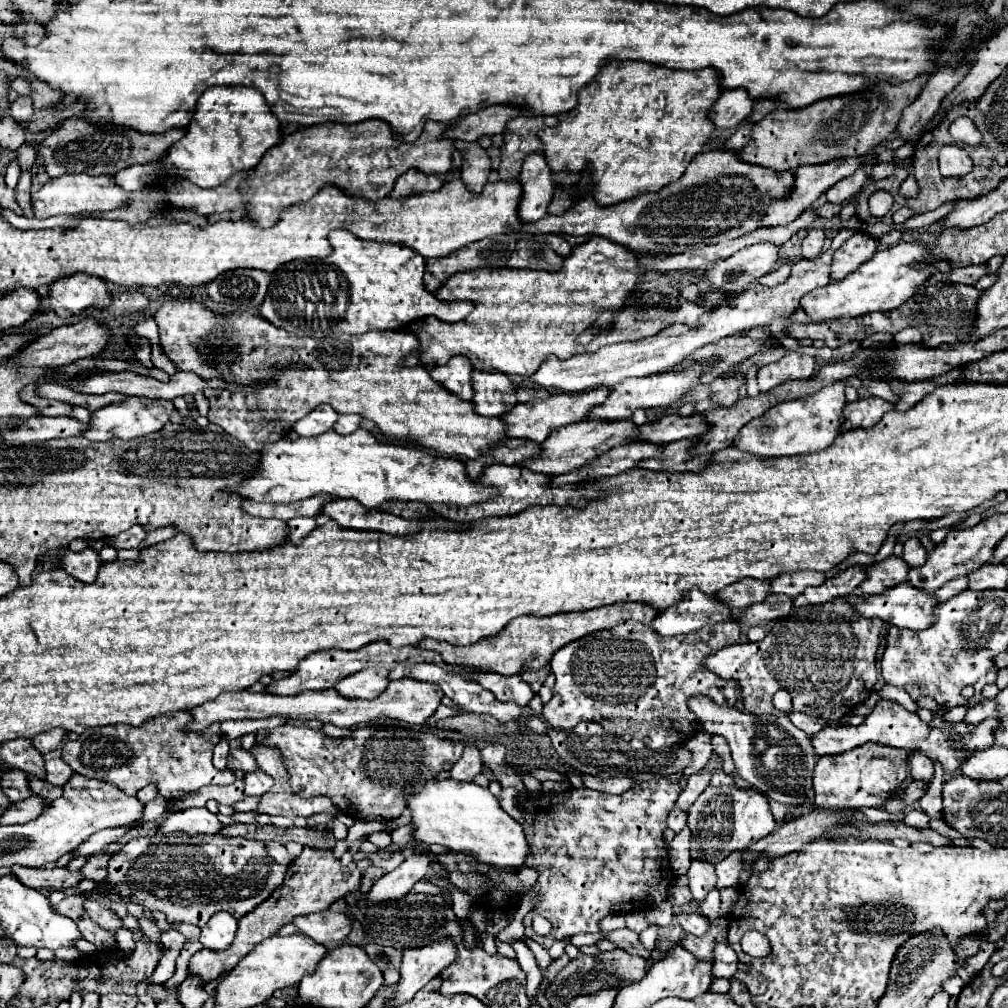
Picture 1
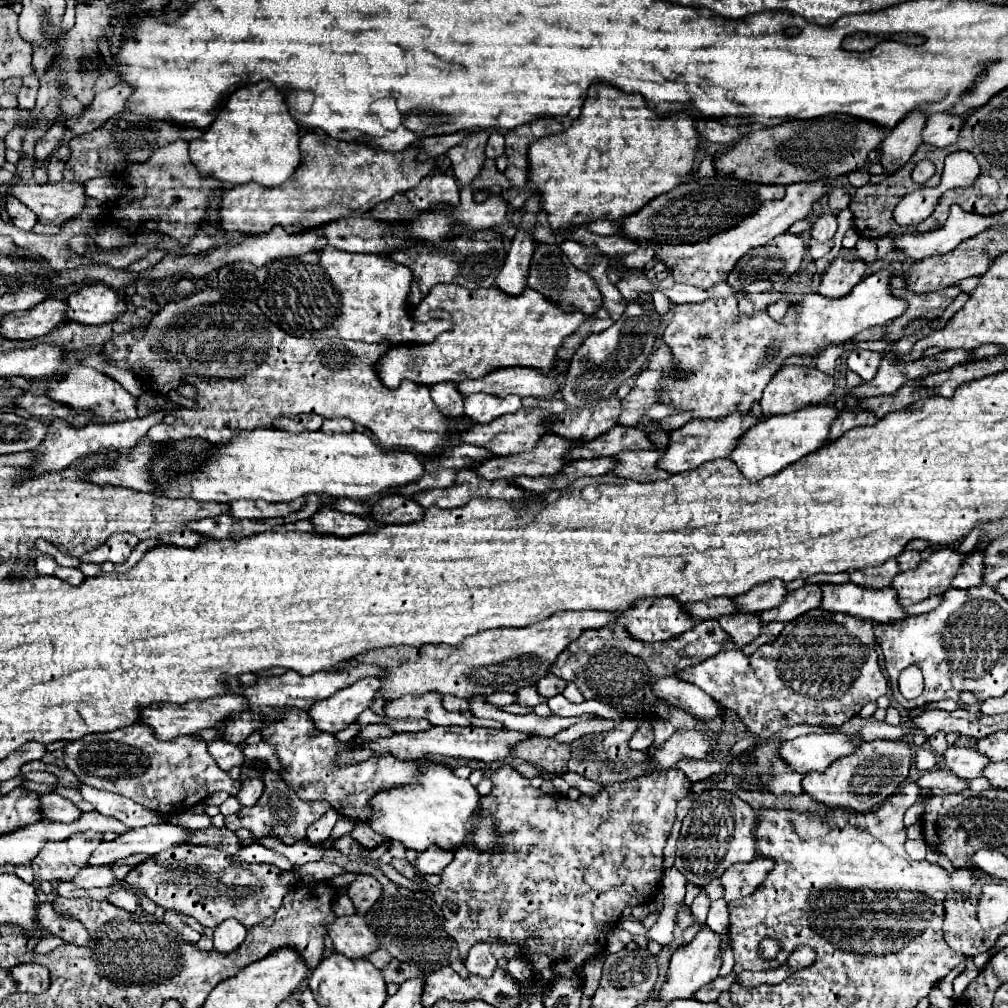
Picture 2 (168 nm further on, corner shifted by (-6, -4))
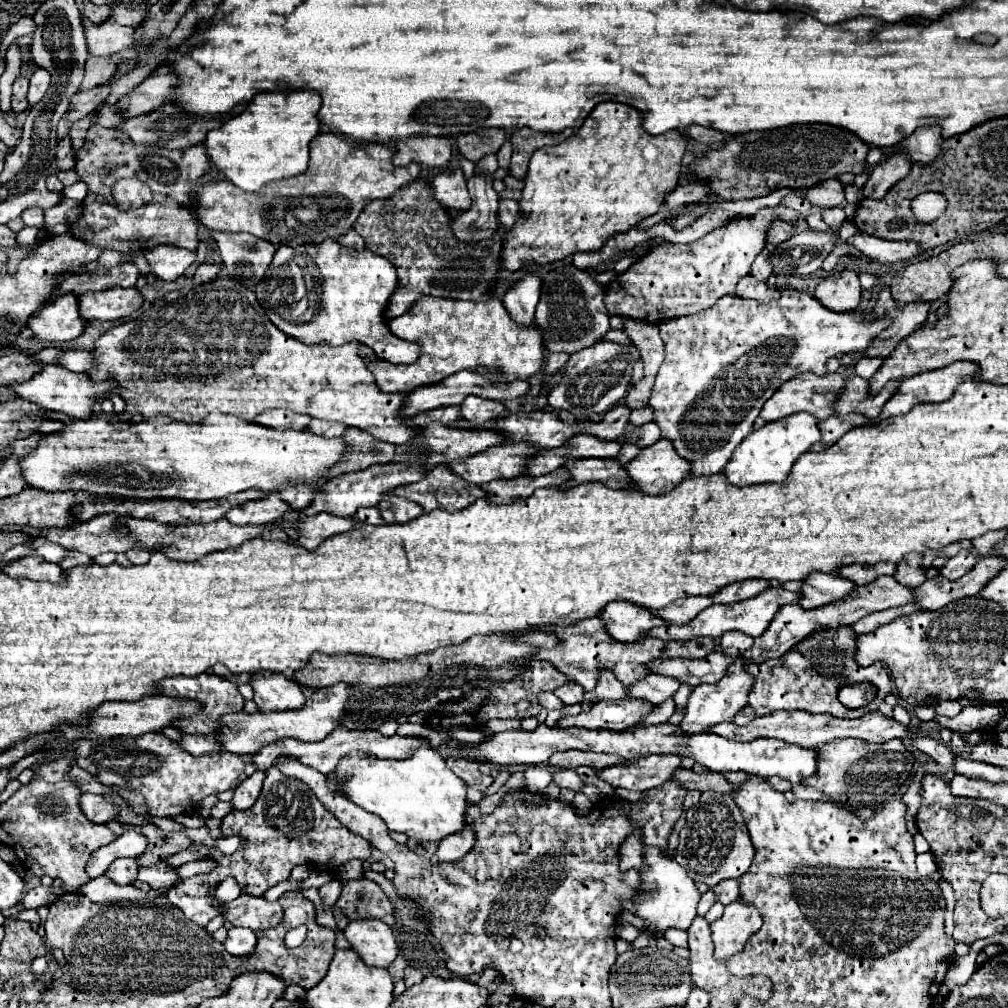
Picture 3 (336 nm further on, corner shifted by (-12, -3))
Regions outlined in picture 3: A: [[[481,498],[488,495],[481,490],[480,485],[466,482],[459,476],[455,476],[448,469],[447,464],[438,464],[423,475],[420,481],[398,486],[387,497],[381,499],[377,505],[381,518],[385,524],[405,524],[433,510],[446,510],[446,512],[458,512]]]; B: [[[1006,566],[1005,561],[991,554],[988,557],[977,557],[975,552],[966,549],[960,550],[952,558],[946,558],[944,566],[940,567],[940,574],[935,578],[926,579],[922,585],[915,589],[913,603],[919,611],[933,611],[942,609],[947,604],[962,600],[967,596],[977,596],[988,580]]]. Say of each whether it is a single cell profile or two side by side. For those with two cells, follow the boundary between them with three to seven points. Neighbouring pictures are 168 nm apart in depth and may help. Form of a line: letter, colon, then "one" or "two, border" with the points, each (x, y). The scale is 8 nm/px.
A: two, border (390, 494), (400, 495), (415, 501), (425, 512)
B: two, border (978, 558), (973, 568), (957, 579), (951, 580), (942, 575), (939, 576)

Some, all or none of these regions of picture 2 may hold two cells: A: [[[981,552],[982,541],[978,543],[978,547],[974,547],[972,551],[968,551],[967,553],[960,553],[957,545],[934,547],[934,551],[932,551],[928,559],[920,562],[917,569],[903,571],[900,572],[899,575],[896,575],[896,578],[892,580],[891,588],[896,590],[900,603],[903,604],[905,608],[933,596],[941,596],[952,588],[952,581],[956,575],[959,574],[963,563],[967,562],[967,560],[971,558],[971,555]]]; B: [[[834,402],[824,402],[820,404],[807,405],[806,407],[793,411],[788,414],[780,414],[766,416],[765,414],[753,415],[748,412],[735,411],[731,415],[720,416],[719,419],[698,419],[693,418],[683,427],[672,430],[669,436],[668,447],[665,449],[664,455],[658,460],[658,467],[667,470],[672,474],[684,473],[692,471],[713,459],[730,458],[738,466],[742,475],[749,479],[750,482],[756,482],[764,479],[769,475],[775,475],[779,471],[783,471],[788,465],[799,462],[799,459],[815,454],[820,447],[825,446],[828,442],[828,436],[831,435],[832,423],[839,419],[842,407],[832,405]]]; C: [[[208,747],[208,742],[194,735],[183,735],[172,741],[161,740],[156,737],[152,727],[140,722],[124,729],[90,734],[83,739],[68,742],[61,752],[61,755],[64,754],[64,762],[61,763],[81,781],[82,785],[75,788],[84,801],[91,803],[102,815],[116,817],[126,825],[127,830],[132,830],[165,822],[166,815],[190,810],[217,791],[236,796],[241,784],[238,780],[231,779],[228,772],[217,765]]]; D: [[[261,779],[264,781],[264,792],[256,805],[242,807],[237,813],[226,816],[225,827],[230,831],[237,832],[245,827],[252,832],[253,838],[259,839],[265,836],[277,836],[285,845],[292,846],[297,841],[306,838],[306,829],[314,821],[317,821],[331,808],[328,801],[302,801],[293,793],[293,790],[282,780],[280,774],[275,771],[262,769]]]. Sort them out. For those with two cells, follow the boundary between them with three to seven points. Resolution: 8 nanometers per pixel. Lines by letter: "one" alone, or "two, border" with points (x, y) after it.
A: one
B: two, border (767, 417), (753, 425), (738, 440), (728, 455), (729, 457)
C: two, border (82, 784), (129, 797), (164, 816)
D: one

